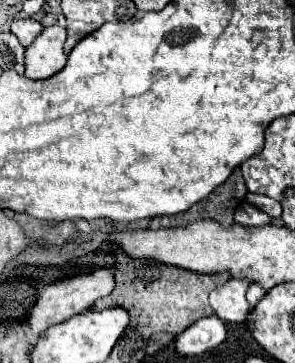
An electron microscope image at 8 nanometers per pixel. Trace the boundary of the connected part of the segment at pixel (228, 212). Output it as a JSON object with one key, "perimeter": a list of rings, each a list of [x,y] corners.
{"perimeter":[[[236,168],[230,178],[220,184],[208,198],[194,204],[190,210],[176,214],[176,216],[156,216],[148,228],[160,230],[160,228],[180,228],[186,224],[192,224],[196,220],[214,220],[220,222],[224,228],[234,224],[234,210],[246,200],[246,184],[240,174],[240,168]]]}

